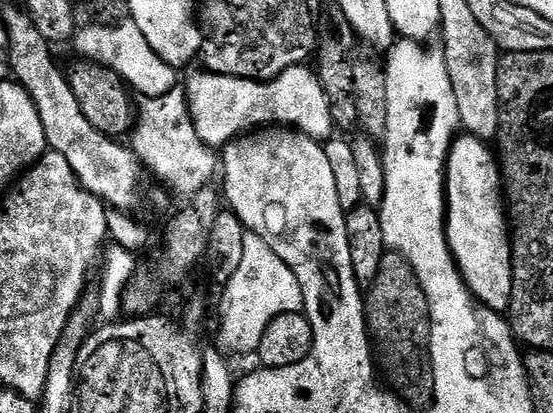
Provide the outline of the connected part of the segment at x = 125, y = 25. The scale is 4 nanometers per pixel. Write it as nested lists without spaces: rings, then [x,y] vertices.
[[[122,21],[112,25],[92,26],[82,26],[76,32],[75,44],[77,43],[77,51],[81,54],[78,56],[110,67],[138,96],[163,95],[178,86],[178,68],[167,65],[167,61],[163,61],[151,49],[151,45],[147,45],[147,37],[143,37],[143,33],[139,33],[139,25],[135,25],[131,21]]]

